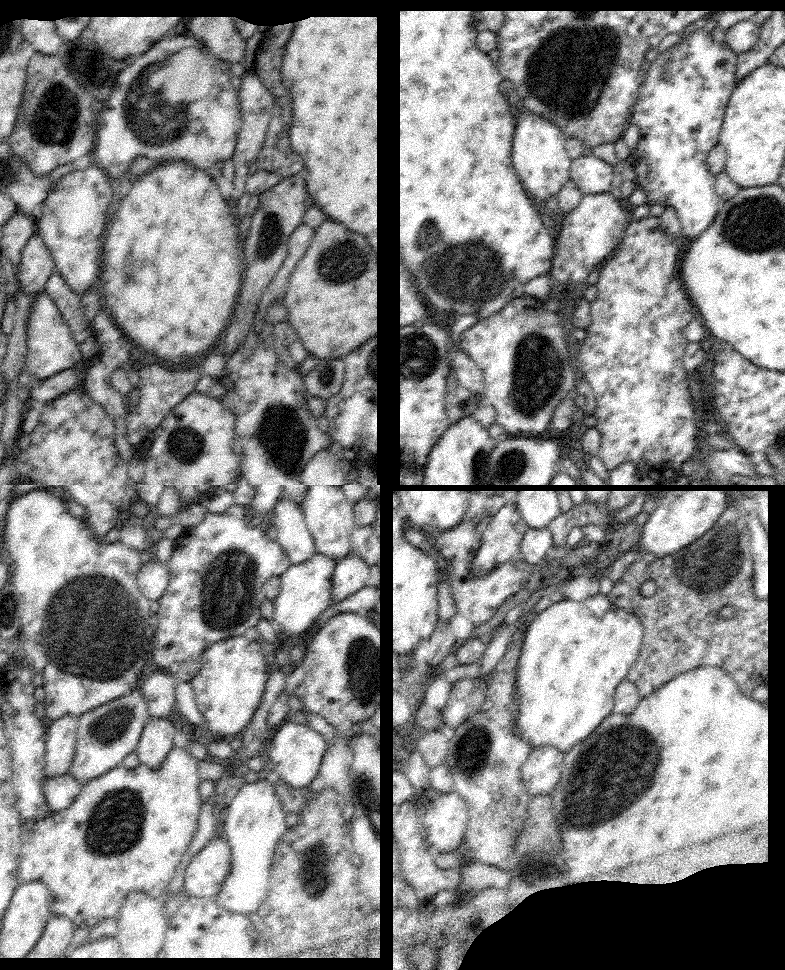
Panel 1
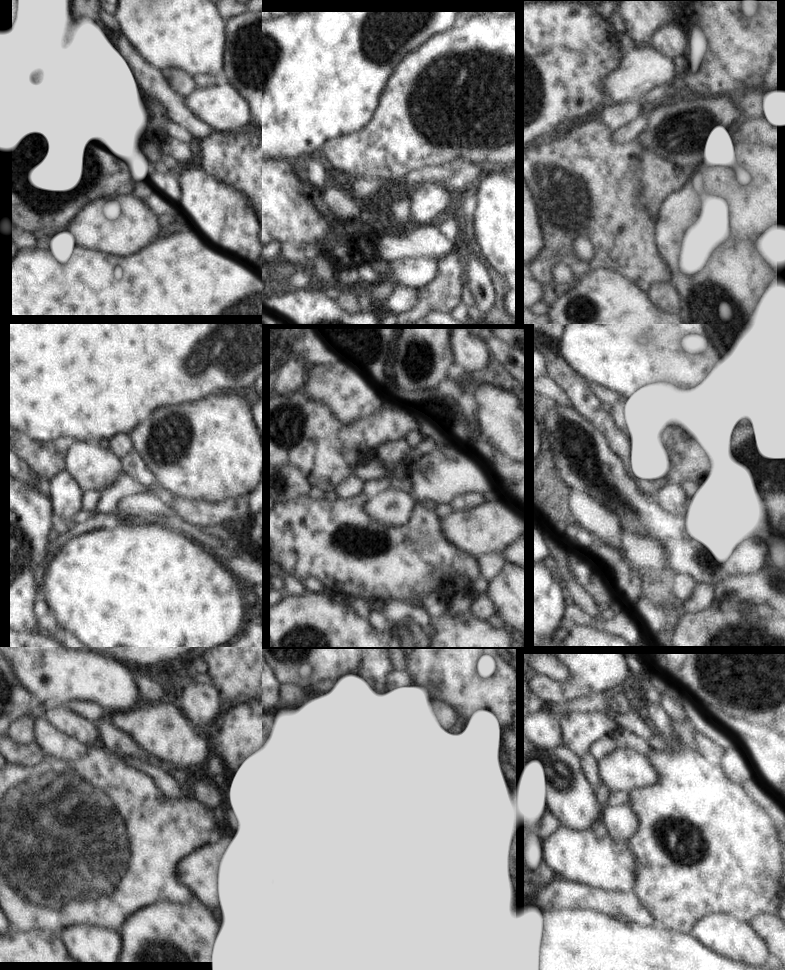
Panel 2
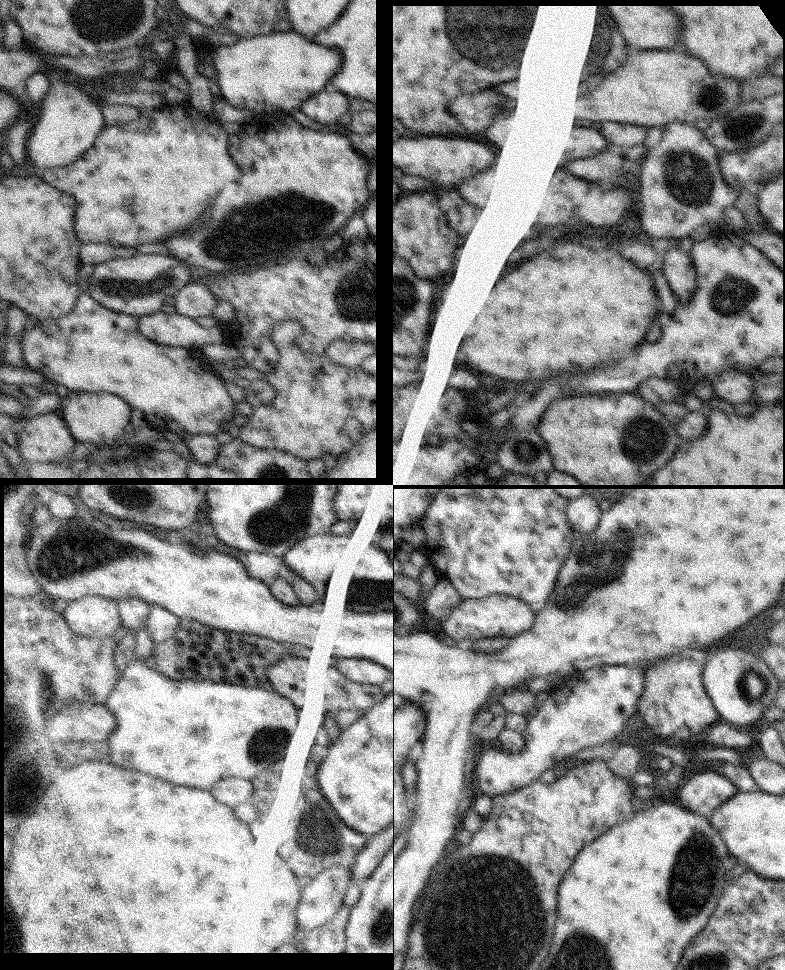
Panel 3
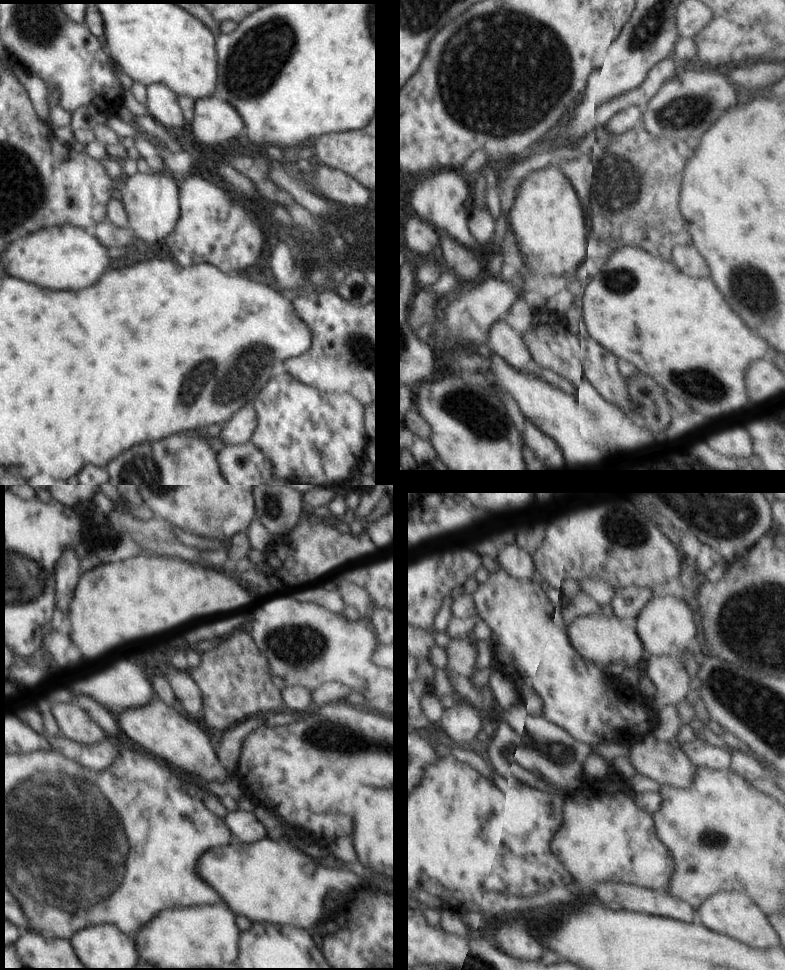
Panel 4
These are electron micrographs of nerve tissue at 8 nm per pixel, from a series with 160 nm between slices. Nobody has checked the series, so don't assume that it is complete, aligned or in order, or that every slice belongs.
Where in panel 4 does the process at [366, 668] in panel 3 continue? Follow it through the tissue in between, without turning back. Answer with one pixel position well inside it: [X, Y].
[503, 341]

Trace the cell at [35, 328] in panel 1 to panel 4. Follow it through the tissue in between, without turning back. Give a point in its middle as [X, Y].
[175, 739]

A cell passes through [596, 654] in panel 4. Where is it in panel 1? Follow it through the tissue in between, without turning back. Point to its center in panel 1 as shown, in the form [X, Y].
[228, 691]

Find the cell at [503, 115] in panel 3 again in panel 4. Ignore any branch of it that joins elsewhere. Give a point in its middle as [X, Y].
[74, 721]

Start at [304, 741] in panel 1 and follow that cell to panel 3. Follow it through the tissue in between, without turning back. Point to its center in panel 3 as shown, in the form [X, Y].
[47, 438]

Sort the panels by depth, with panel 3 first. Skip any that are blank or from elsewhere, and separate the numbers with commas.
3, 4, 2, 1

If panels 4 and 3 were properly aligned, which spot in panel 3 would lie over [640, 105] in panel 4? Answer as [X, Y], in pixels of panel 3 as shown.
[343, 896]

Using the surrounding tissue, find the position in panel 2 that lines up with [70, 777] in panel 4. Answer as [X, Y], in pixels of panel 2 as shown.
[78, 777]

